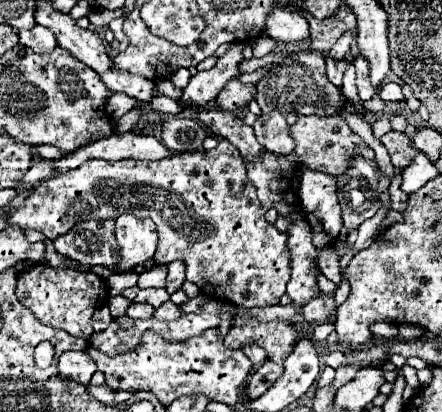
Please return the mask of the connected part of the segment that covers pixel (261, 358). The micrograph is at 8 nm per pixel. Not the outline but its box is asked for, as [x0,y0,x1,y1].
[242,344,268,368]

